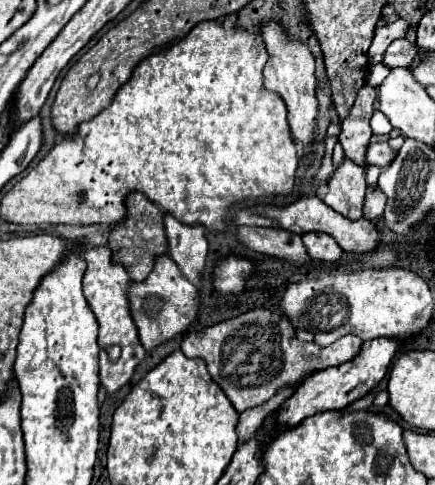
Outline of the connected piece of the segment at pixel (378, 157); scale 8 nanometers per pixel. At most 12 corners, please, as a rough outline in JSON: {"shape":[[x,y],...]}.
{"shape":[[388,143],[368,147],[366,165],[384,169],[394,153]]}

